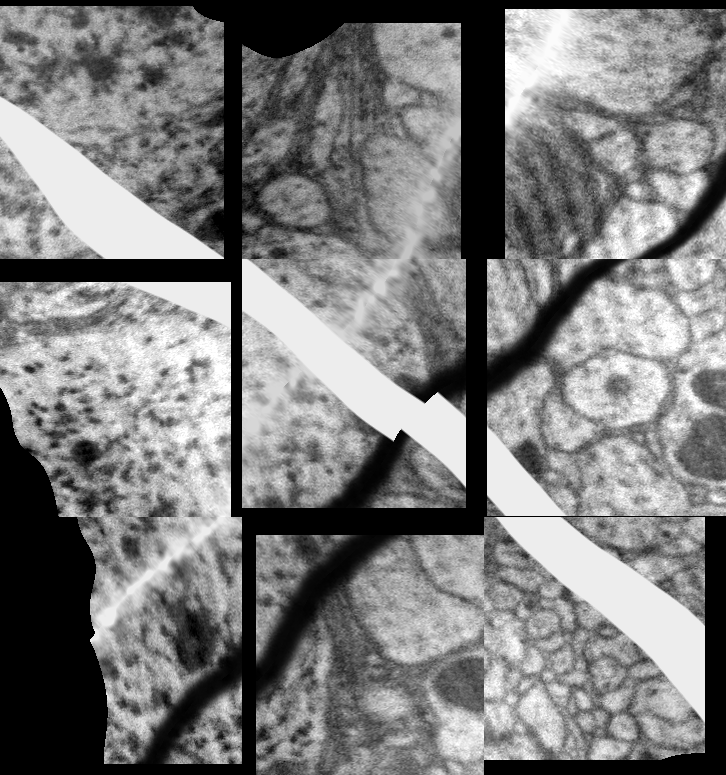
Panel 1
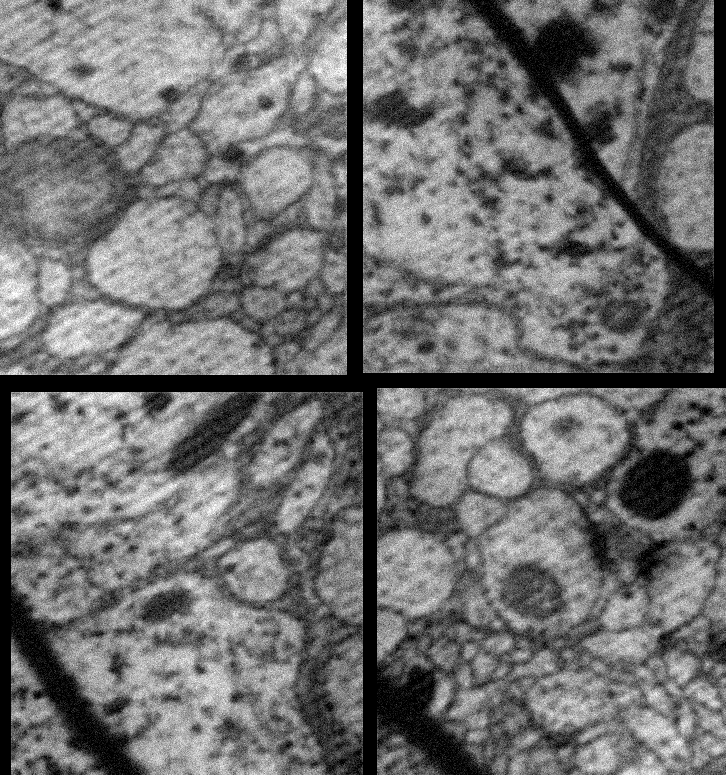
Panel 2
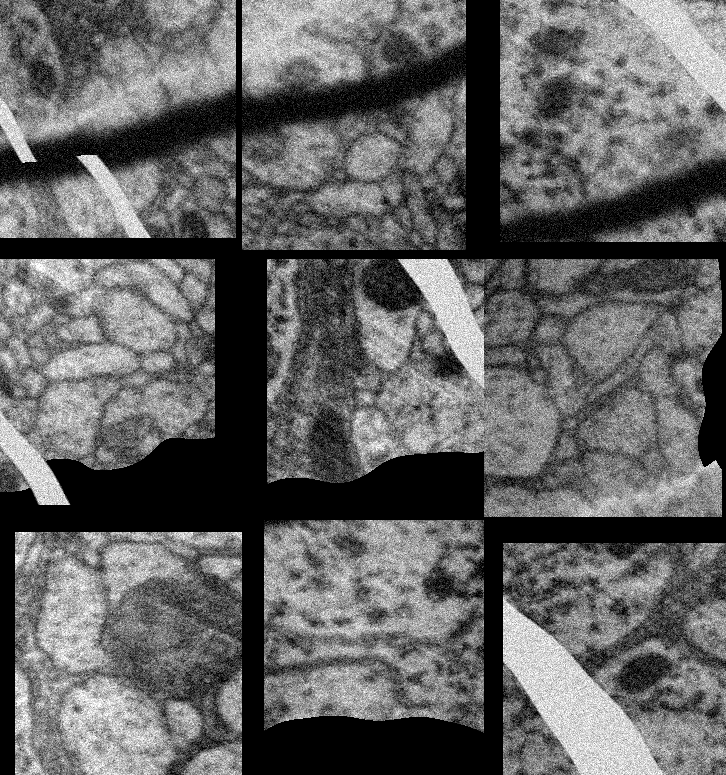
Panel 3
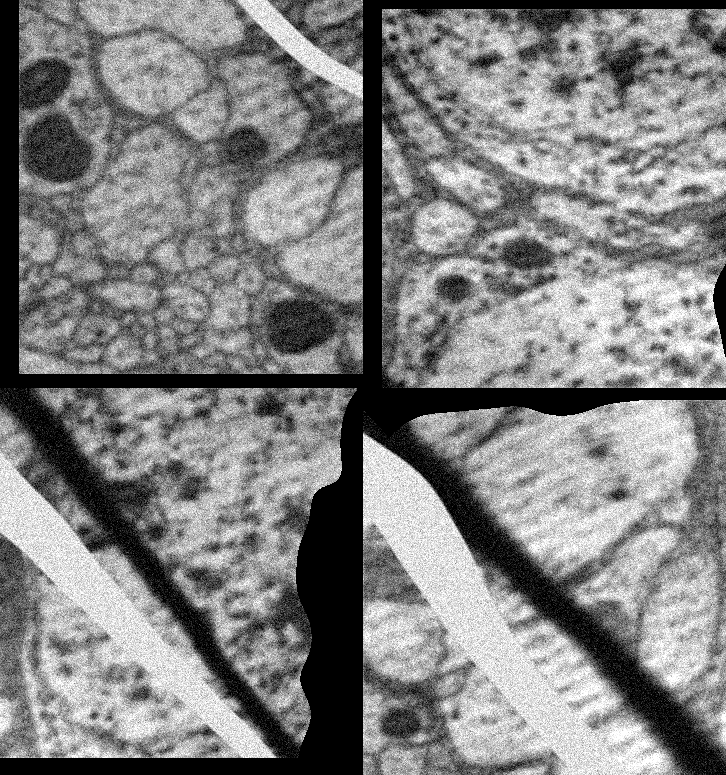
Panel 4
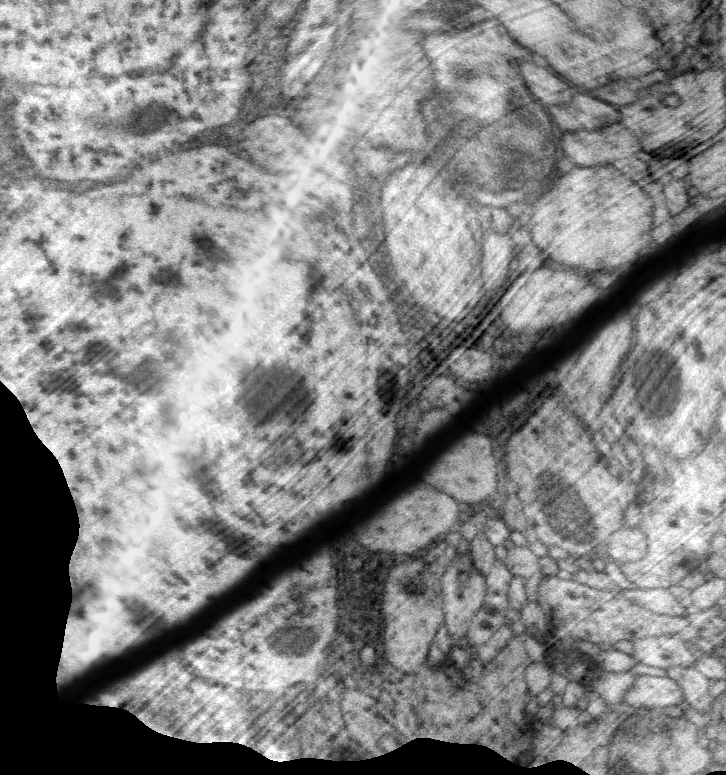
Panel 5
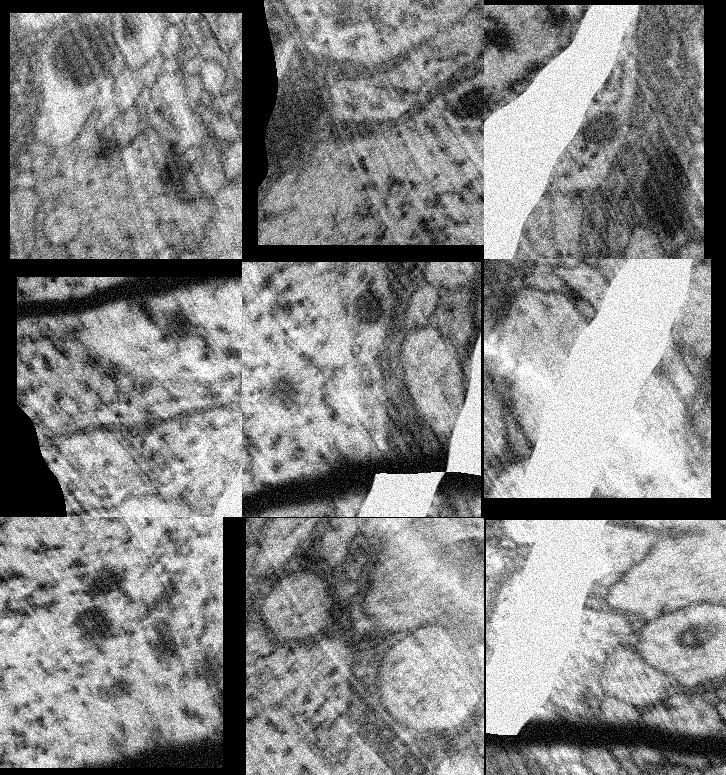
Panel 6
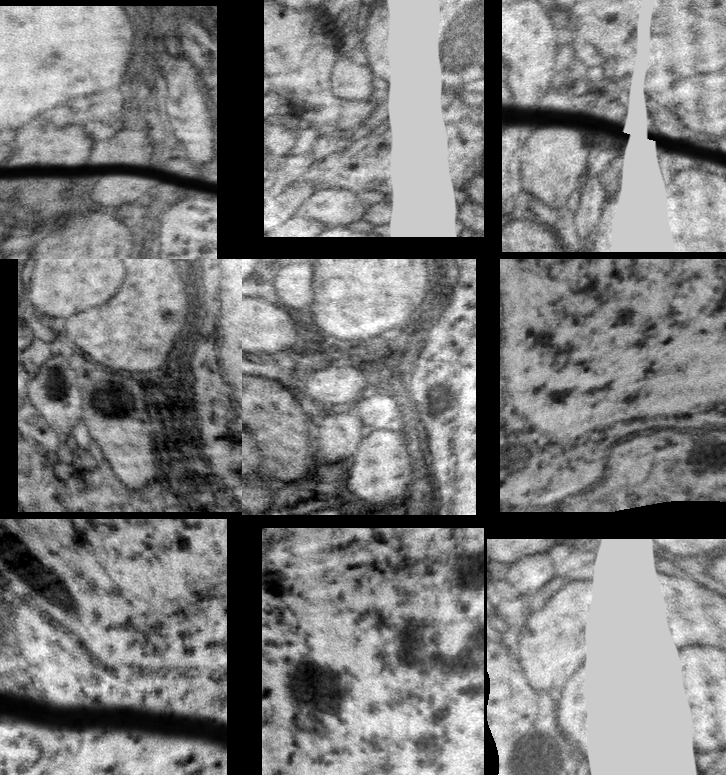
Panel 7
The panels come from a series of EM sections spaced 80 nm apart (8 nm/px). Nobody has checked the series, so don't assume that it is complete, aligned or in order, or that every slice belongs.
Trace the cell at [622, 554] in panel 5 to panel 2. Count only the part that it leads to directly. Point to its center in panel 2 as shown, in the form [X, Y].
[628, 609]

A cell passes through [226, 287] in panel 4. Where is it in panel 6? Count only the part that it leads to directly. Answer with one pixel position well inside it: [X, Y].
[140, 32]

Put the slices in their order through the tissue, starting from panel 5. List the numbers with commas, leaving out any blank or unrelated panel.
5, 7, 2, 3, 6, 1, 4

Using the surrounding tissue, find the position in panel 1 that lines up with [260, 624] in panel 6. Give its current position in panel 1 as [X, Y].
[259, 211]

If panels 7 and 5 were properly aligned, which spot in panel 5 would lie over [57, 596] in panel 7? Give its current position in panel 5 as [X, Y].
[190, 19]

